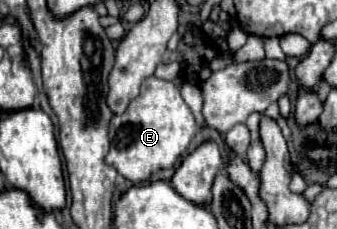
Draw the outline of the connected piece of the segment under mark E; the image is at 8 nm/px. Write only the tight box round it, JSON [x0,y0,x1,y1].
[105,76,197,184]

